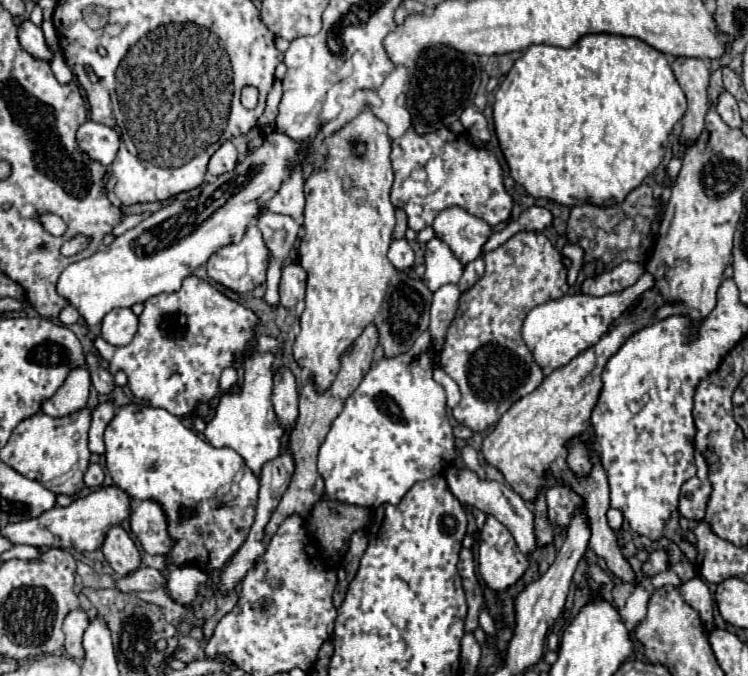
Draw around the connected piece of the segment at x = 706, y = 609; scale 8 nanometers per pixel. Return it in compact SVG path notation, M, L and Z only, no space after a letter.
M695 576L691 580L681 582L679 584L679 590L681 590L683 600L701 614L701 620L707 626L707 630L713 630L715 628L715 620L713 620L713 598L711 598L711 592L709 592L705 580L699 578L699 576Z

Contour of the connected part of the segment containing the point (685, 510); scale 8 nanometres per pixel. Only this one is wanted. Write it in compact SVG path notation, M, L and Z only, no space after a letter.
M699 452L695 456L695 460L697 460L697 474L691 480L687 480L685 486L681 486L679 512L689 520L701 522L703 516L705 516L711 486L709 486L709 480L707 480L707 464L701 458Z

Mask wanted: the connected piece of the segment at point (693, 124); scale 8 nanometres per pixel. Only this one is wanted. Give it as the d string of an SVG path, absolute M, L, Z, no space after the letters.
M675 58L671 68L687 98L681 142L689 148L699 138L703 130L705 114L709 110L709 98L707 98L709 66L705 64L705 60L699 58Z

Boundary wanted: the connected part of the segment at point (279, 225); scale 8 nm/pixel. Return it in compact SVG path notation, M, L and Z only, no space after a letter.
M265 208L261 210L261 216L257 218L257 226L263 232L263 240L269 248L269 268L267 268L267 280L265 280L267 290L263 300L269 306L277 306L279 304L277 286L281 278L281 268L297 240L297 232L301 226L293 218L283 214L273 214Z

